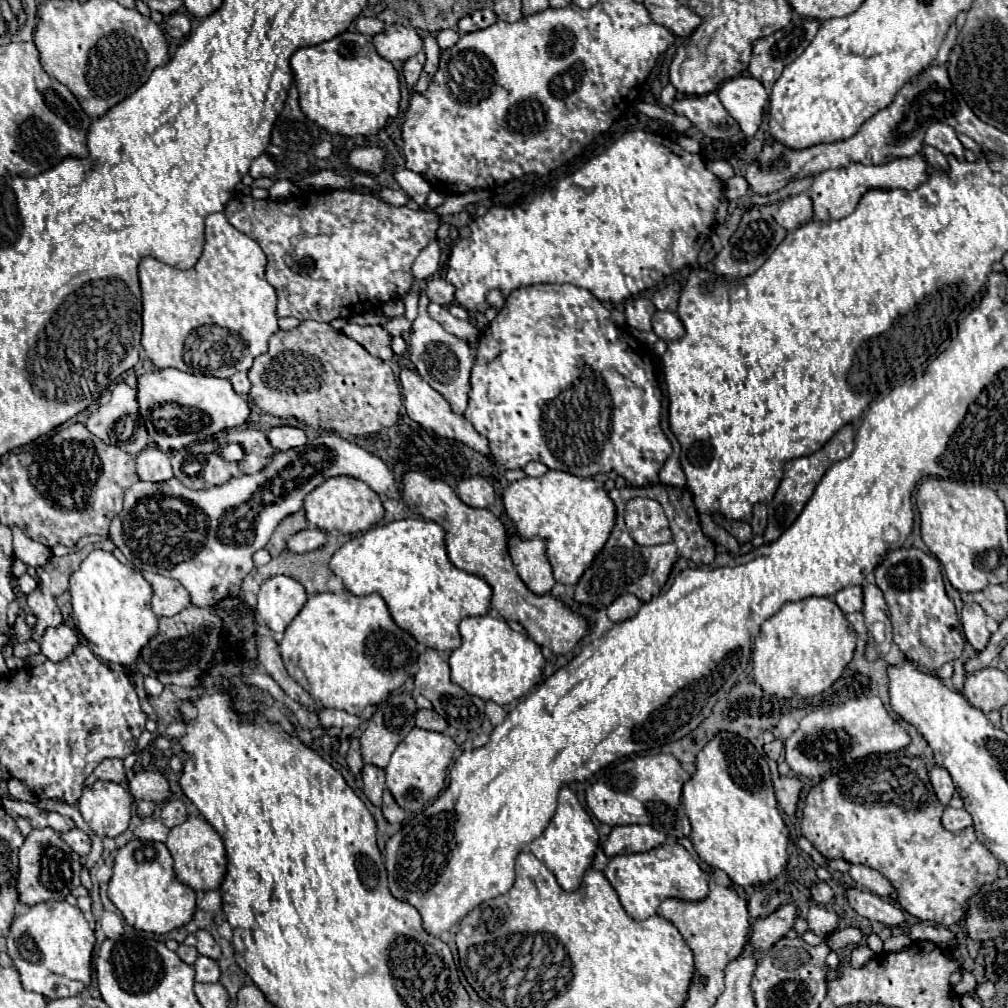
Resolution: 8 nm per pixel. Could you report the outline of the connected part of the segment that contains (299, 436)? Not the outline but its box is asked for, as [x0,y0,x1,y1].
[268,427,306,451]

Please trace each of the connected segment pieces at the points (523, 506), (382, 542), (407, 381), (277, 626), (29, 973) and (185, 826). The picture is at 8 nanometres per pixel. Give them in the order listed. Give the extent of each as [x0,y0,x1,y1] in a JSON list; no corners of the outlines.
[[504,471,616,585],[330,519,492,651],[400,367,488,455],[258,575,304,633],[6,901,96,999],[166,815,226,891]]

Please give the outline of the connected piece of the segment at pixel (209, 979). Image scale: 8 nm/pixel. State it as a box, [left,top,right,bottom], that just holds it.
[194,955,220,983]

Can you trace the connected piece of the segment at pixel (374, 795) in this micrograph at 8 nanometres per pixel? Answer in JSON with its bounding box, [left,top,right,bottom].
[362,765,384,807]

